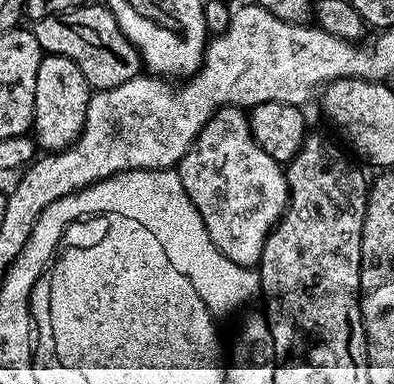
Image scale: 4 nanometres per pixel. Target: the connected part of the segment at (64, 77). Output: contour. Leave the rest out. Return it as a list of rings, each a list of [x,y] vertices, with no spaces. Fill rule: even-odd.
[[[45,54],[42,64],[38,64],[38,84],[34,84],[34,116],[32,130],[34,141],[41,151],[55,152],[73,146],[78,136],[84,131],[86,124],[86,108],[90,104],[93,91],[90,89],[86,76],[82,76],[82,68],[74,60],[66,60],[66,56]]]

